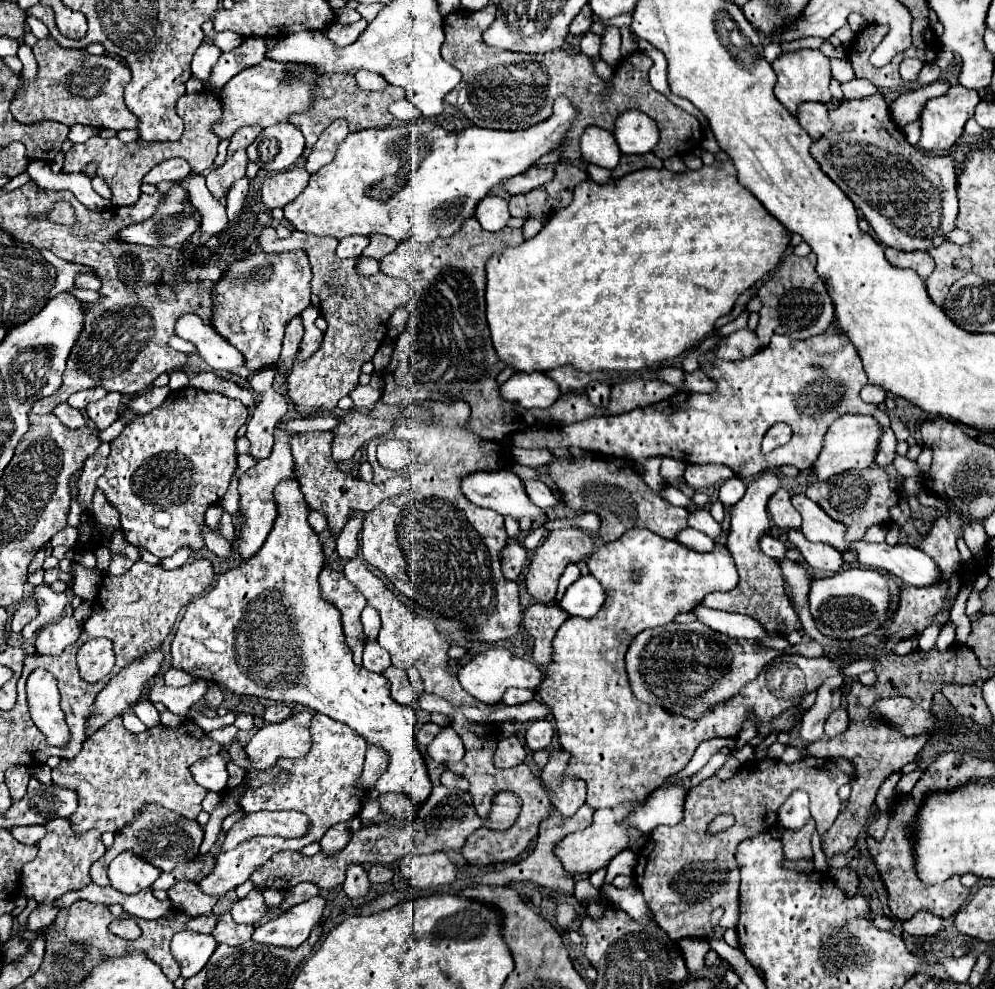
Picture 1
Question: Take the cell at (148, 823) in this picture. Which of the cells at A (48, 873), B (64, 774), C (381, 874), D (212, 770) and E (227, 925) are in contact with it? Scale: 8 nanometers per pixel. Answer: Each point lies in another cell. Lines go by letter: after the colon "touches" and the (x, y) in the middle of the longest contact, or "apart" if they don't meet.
A: touches (93, 863)
B: touches (161, 806)
C: apart
D: apart
E: apart

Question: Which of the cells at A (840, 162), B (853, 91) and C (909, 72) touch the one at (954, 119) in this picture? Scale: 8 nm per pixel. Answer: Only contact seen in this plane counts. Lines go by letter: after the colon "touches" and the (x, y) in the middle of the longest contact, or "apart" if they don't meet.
A: touches (931, 152)
B: apart
C: apart

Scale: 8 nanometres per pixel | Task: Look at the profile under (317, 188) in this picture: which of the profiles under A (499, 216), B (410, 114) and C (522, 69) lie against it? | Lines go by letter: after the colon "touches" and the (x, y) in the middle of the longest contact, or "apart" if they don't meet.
A: touches (480, 203)
B: touches (408, 122)
C: touches (538, 122)

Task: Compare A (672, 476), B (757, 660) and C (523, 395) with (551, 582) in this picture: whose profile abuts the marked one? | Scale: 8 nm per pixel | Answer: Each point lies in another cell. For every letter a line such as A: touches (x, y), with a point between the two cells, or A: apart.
A: apart
B: apart
C: apart

